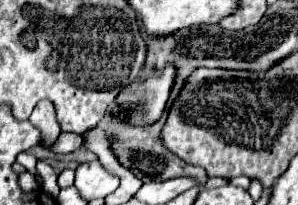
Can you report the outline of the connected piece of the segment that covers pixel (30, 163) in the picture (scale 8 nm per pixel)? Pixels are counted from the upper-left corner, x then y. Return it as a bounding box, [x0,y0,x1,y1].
[16,152,42,187]

